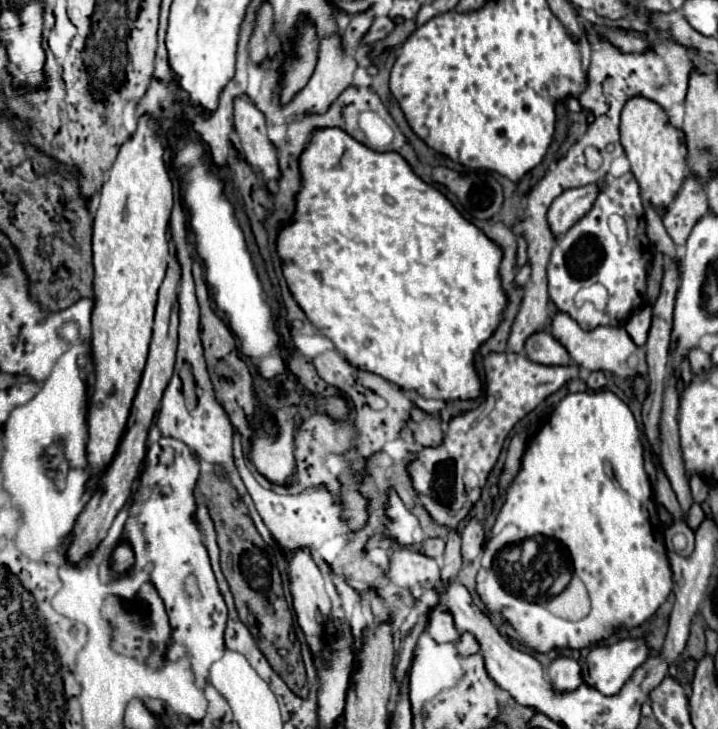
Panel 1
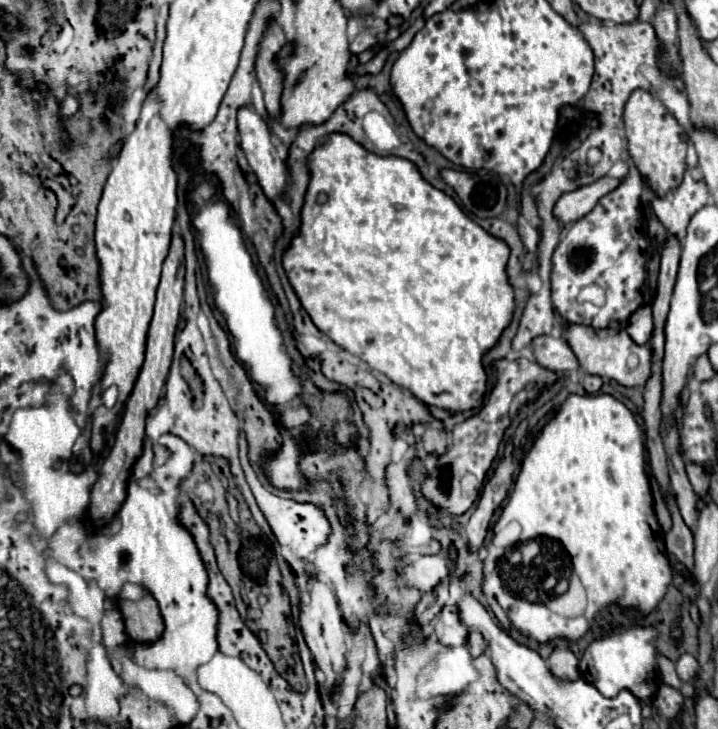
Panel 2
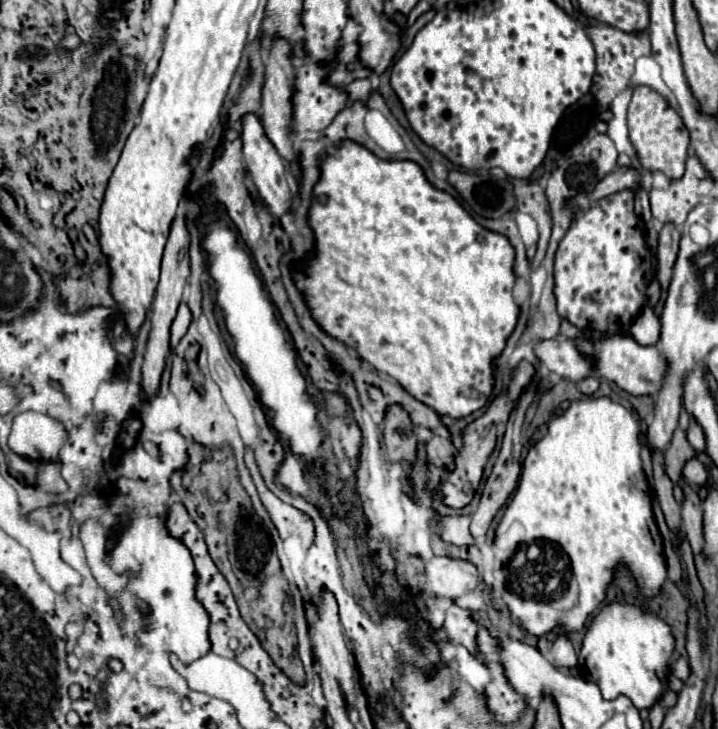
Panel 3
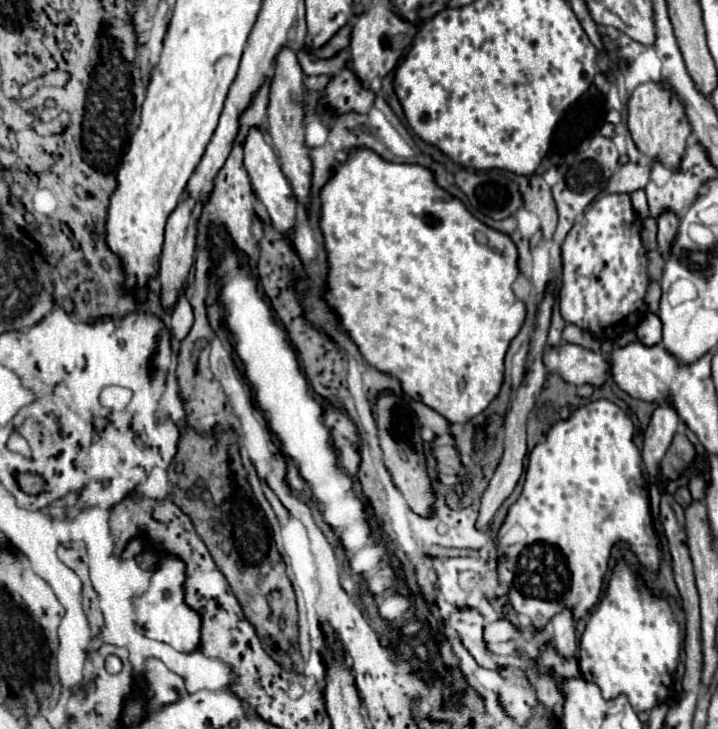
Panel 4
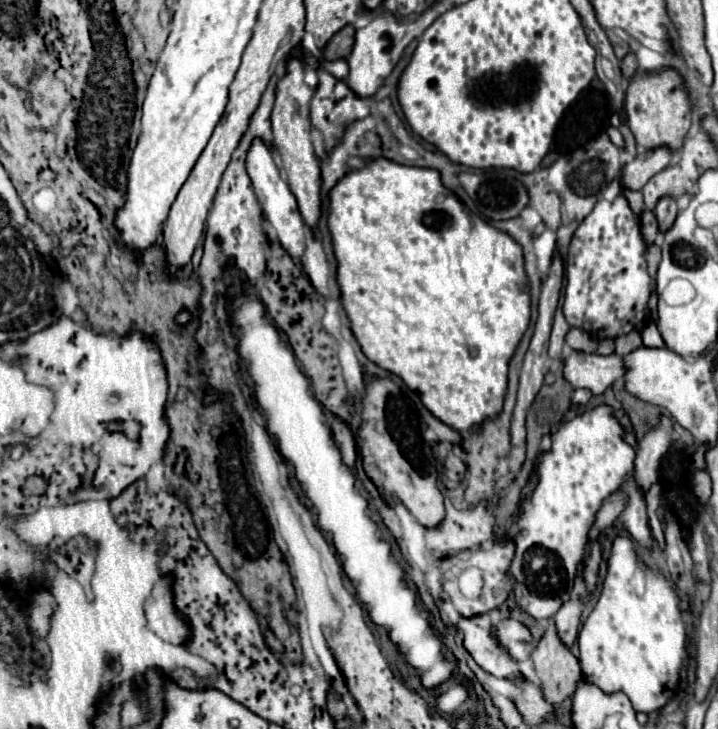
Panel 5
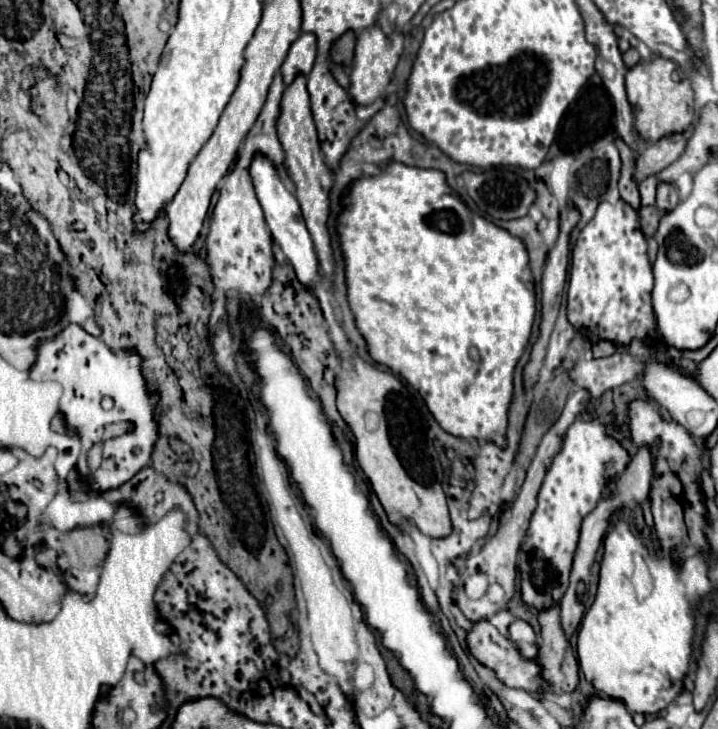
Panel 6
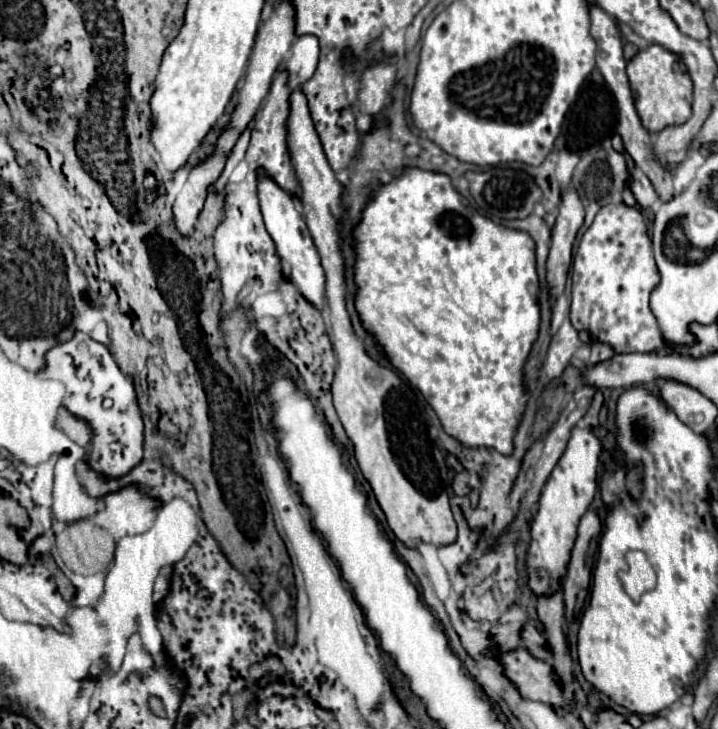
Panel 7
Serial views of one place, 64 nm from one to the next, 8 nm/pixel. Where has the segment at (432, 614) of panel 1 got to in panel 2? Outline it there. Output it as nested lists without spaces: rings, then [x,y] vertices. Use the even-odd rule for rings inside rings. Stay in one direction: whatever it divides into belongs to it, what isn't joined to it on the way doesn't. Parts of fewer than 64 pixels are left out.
[[[446,604],[440,610],[434,632],[440,640],[440,644],[444,644],[444,646],[464,646],[466,636],[468,636],[468,630],[464,628],[464,624],[460,624],[458,610],[452,604]]]

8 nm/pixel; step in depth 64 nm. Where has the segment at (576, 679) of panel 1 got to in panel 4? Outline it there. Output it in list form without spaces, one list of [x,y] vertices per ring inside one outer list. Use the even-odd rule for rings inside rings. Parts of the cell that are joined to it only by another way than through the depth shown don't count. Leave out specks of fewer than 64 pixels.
[[[562,610],[554,620],[552,620],[552,628],[554,628],[554,648],[556,652],[560,652],[560,656],[564,658],[574,658],[576,656],[576,638],[574,638],[574,630],[576,630],[576,622],[572,618],[570,610]]]

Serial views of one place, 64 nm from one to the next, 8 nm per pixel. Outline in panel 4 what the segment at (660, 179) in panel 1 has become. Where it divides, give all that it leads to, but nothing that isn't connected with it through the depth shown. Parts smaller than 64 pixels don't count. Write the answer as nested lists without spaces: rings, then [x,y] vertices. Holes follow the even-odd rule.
[[[646,82],[632,92],[628,102],[628,130],[636,148],[652,162],[674,170],[680,168],[680,160],[686,150],[686,140],[692,128],[688,124],[688,118],[684,116],[684,106],[668,88],[658,86],[654,82]]]

